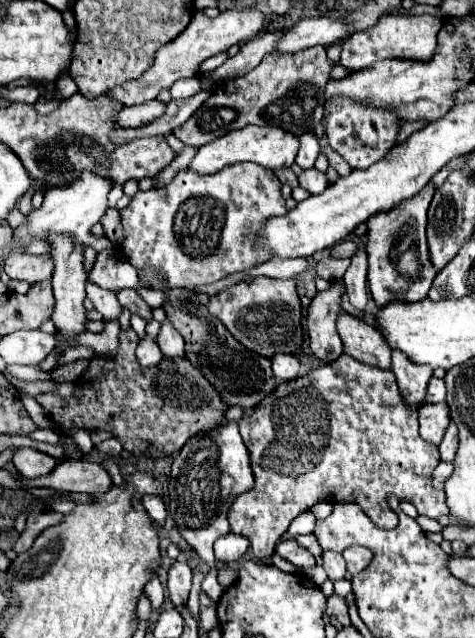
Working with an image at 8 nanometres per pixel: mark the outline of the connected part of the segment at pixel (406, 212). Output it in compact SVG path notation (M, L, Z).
M428 183L418 195L398 203L392 211L382 211L366 221L368 225L368 285L378 307L392 299L420 301L428 297L428 289L436 277L426 251L426 211L434 195L434 185Z

